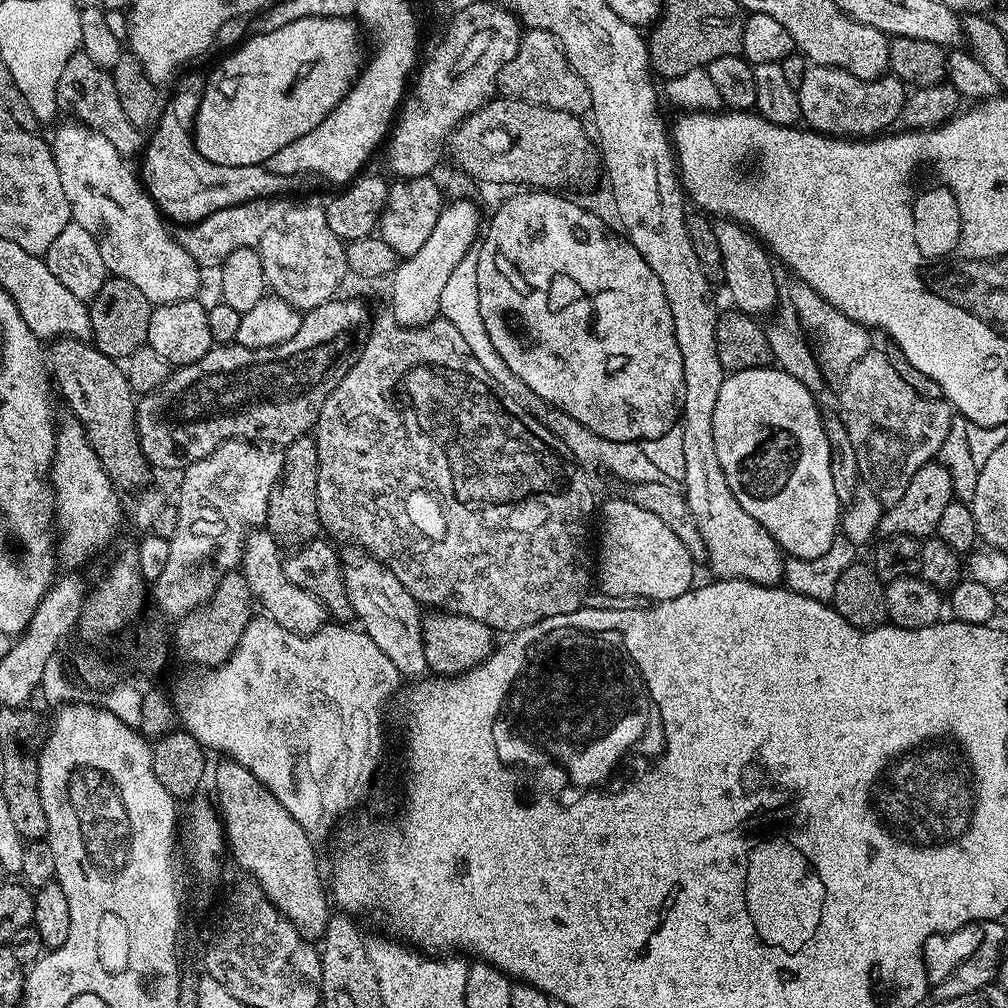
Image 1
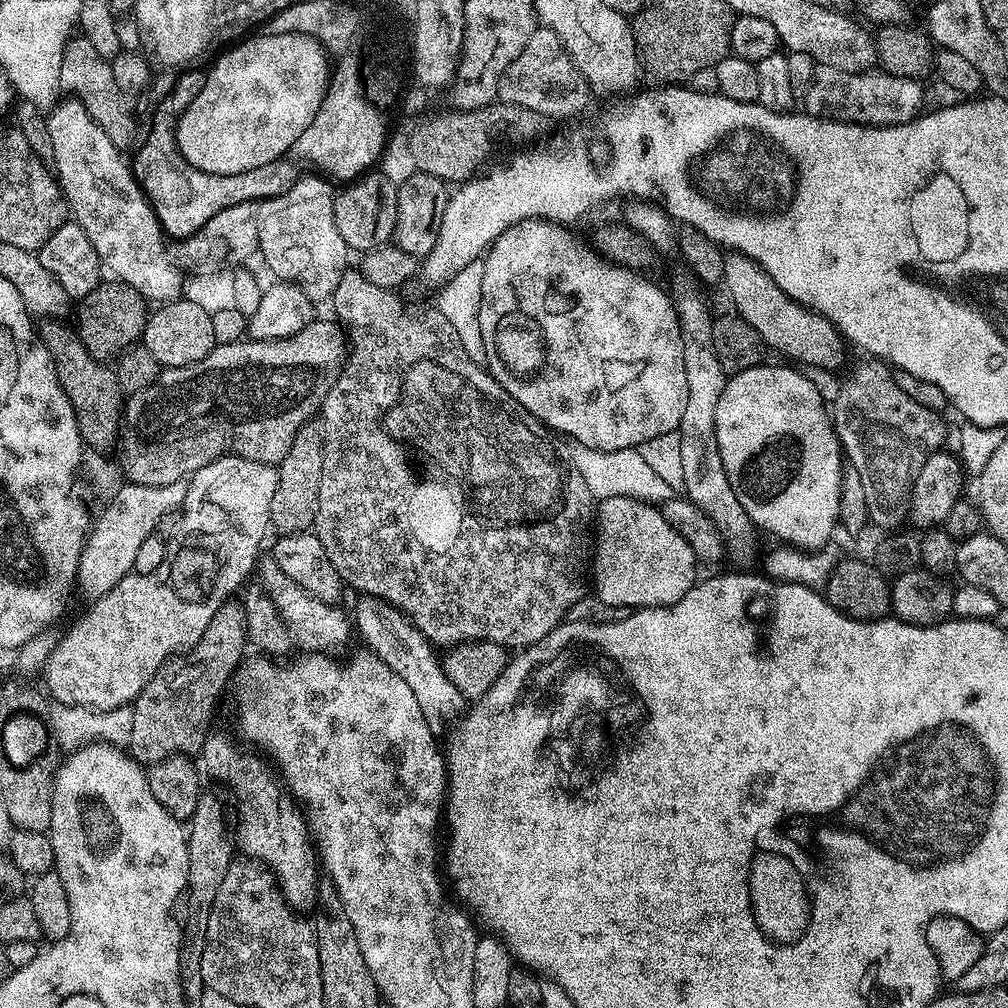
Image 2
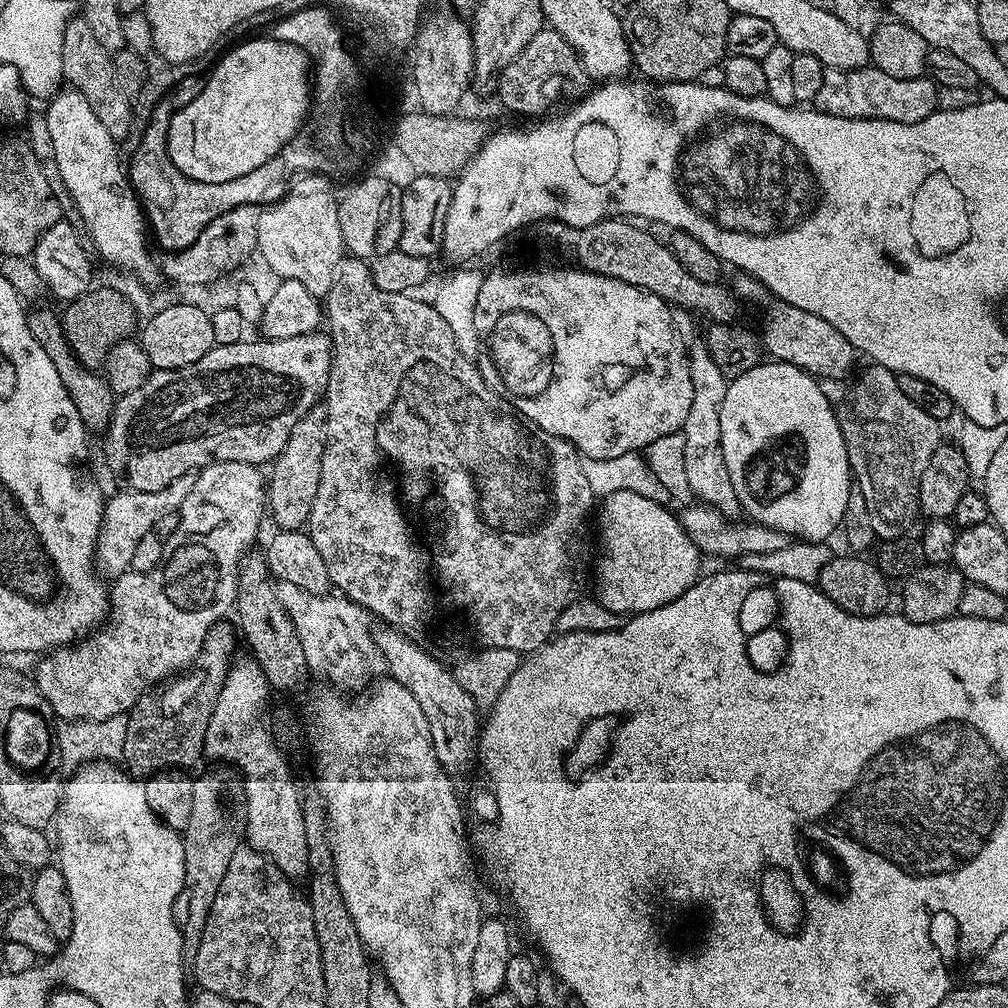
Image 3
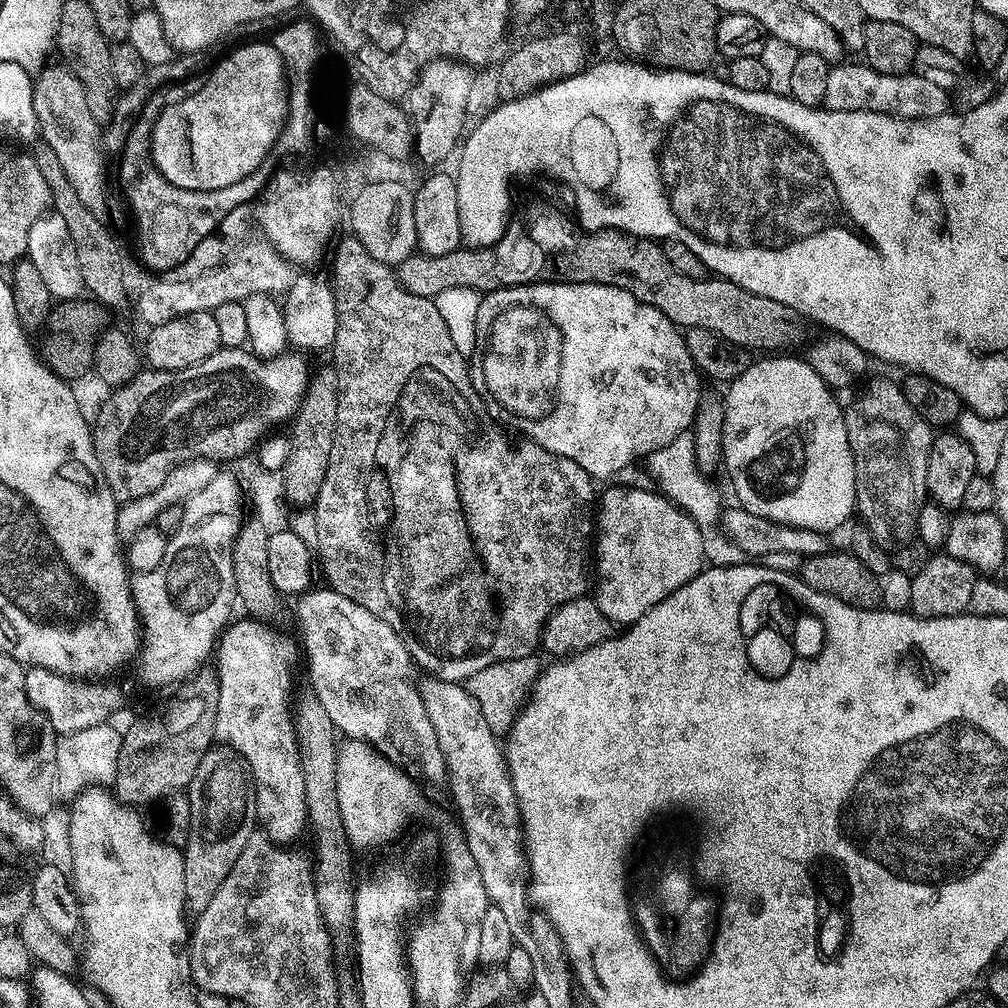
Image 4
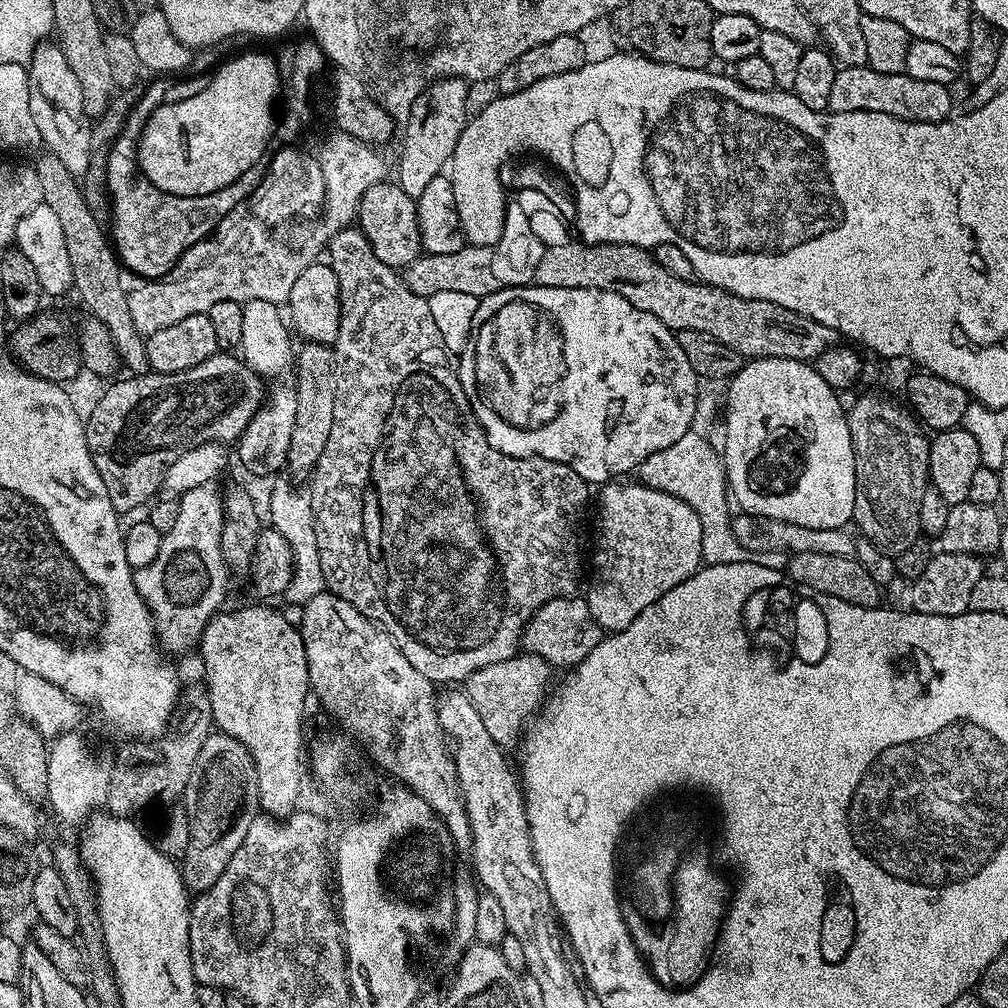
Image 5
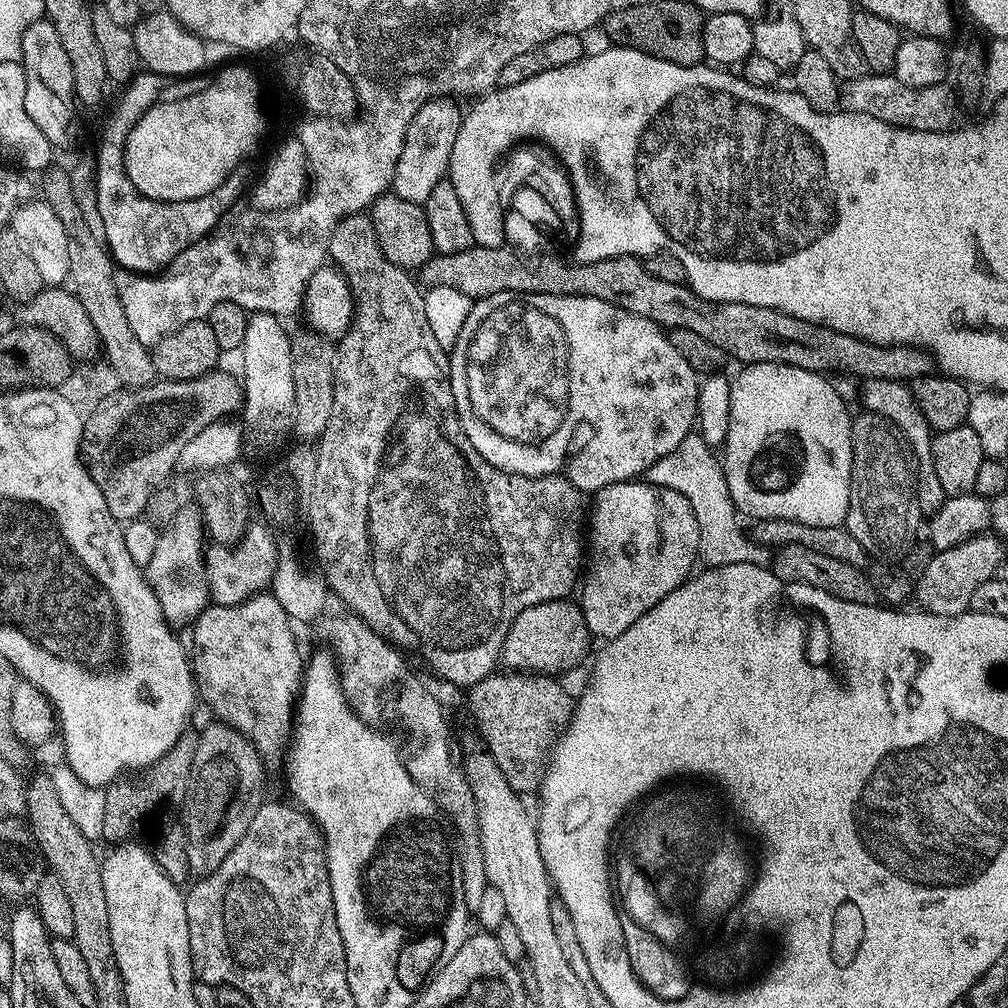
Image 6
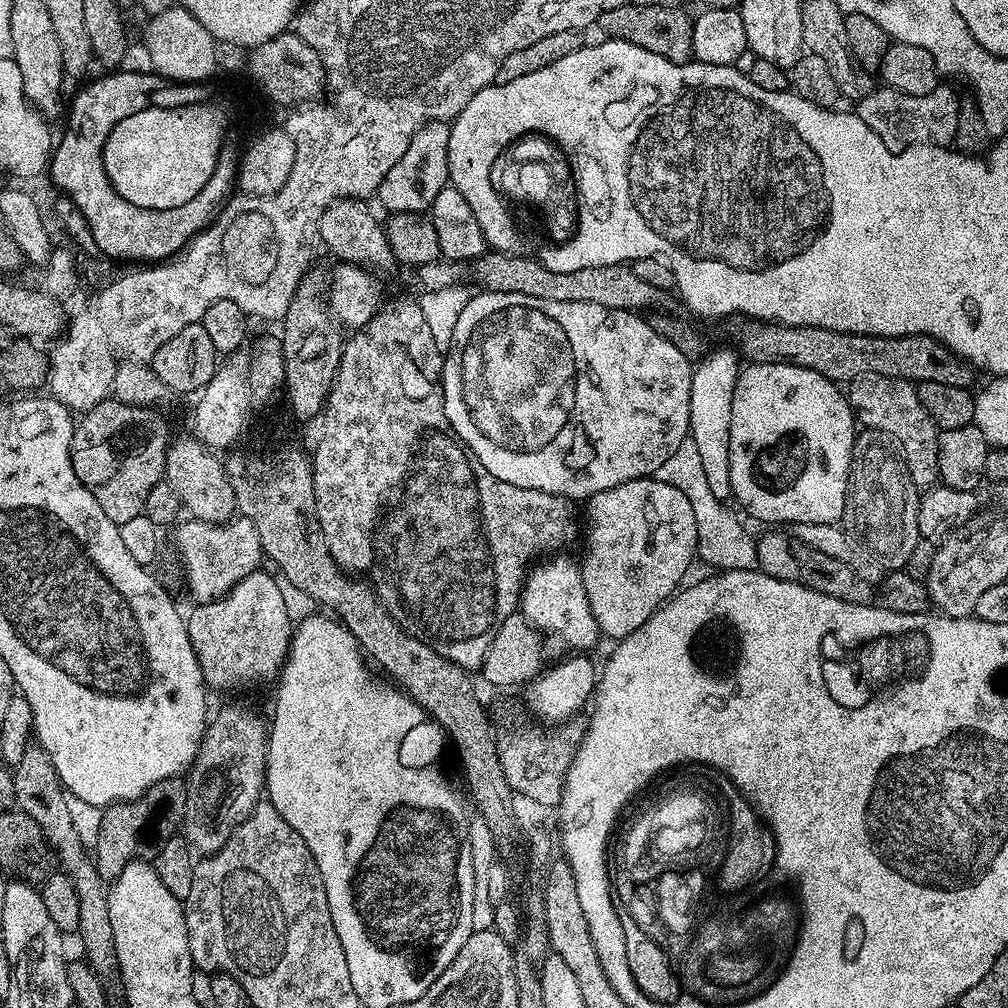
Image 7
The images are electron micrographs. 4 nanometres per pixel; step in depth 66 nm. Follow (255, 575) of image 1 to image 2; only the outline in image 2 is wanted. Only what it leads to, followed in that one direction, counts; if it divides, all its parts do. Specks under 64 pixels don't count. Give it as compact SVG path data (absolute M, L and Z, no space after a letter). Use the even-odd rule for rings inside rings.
M264 554L258 560L258 576L260 572L259 587L266 593L270 602L274 604L282 622L288 627L292 636L292 643L298 649L308 654L318 654L323 650L330 650L334 644L340 644L350 632L350 616L343 612L343 607L323 604L314 598L294 578L286 578L278 566L278 562L271 555Z

